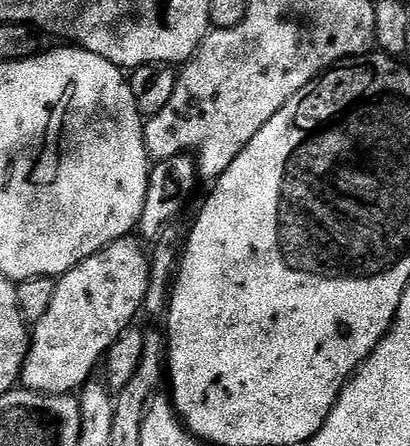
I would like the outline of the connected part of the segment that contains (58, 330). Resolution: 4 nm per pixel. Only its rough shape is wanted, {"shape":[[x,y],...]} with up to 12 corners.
{"shape":[[129,235],[56,281],[19,384],[75,394],[144,307]]}

